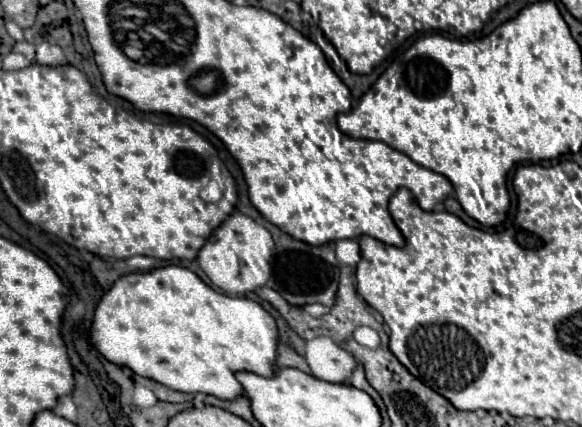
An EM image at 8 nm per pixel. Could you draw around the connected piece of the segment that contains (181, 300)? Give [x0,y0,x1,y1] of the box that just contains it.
[90,266,276,400]

